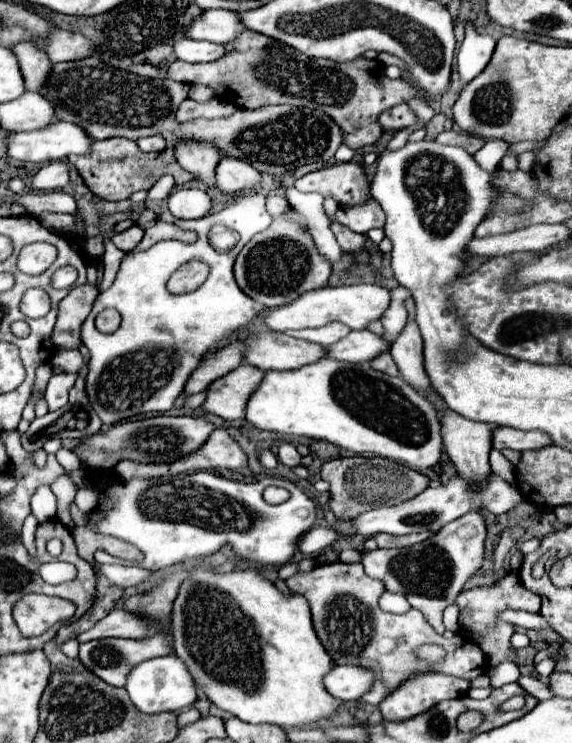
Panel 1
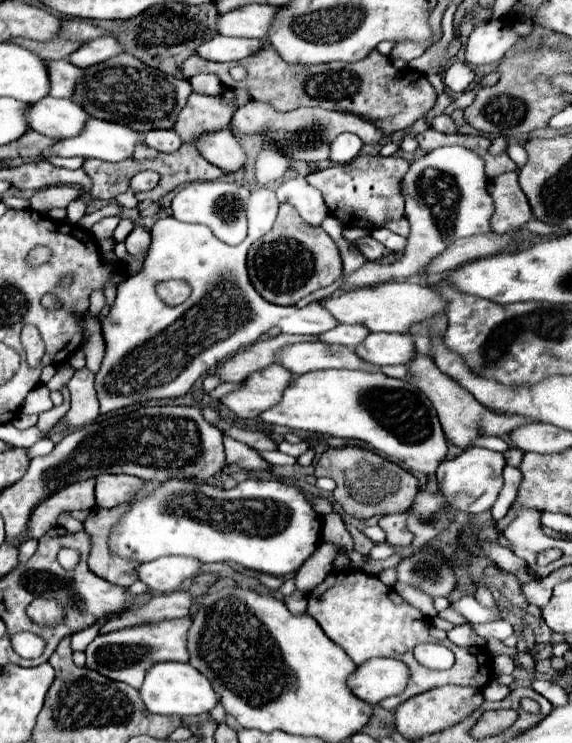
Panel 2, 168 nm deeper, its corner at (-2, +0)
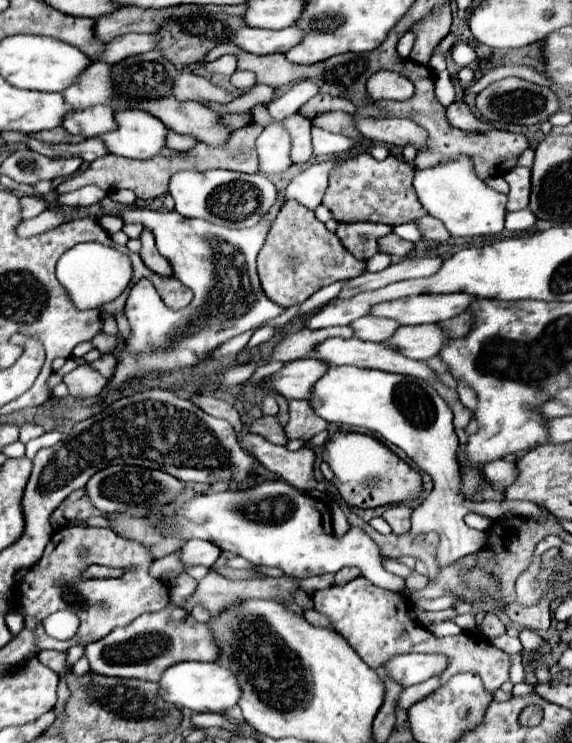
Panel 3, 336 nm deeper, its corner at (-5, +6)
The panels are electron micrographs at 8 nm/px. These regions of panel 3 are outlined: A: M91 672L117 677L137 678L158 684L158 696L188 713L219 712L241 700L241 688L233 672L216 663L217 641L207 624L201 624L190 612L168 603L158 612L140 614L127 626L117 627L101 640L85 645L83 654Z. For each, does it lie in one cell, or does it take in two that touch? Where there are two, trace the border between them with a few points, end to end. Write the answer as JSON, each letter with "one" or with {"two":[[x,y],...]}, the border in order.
{"A":{"two":[[214,661],[177,661],[161,674],[157,683]]}}

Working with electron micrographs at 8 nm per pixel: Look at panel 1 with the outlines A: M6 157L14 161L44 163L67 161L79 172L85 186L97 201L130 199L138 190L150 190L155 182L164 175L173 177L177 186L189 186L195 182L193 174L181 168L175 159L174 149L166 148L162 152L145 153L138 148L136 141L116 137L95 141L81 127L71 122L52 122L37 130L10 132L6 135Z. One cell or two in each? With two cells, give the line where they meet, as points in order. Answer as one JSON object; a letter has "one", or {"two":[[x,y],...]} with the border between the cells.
{"A":{"two":[[96,141],[84,153],[72,153],[66,160]]}}

